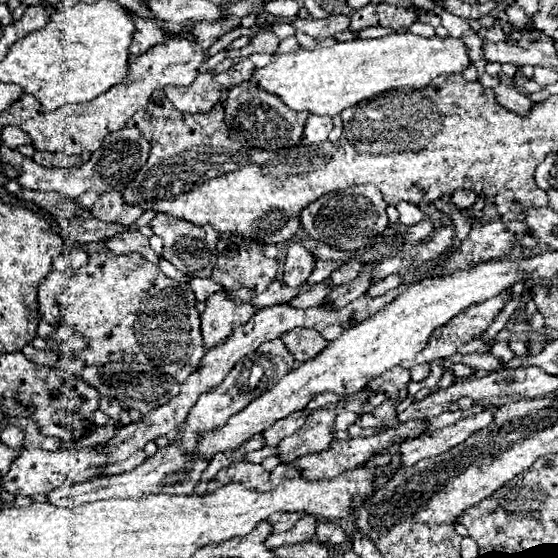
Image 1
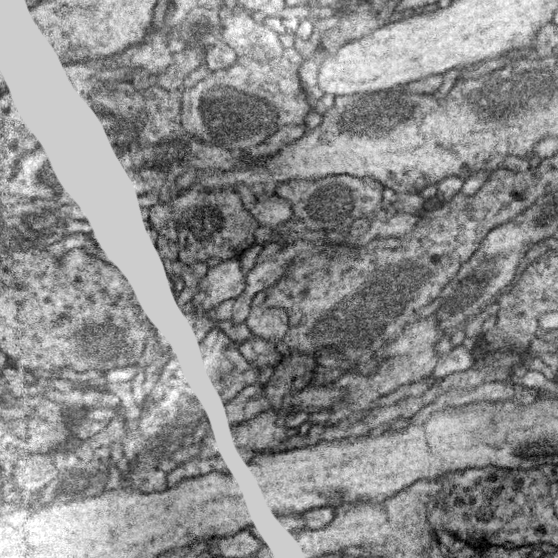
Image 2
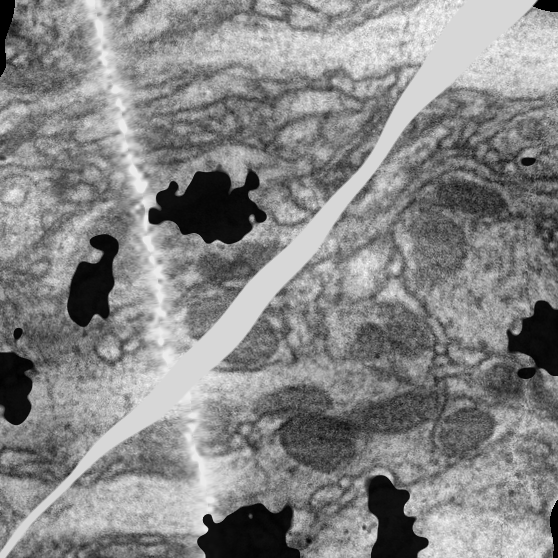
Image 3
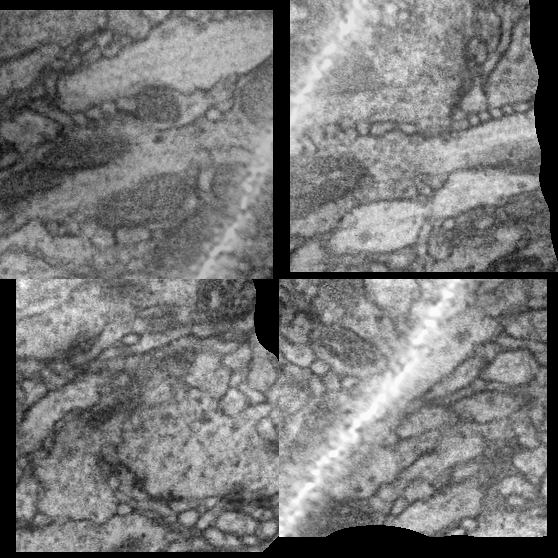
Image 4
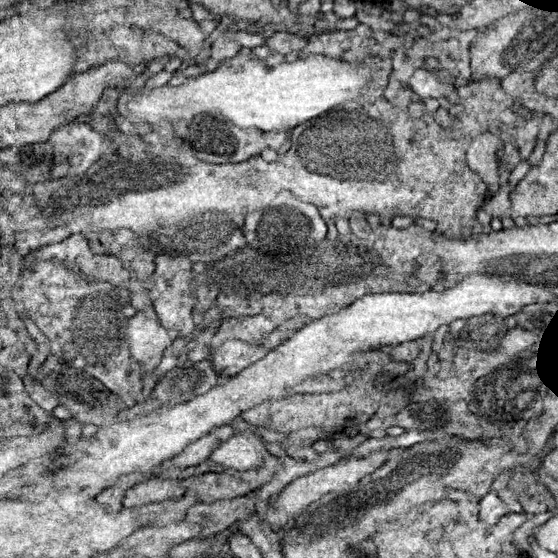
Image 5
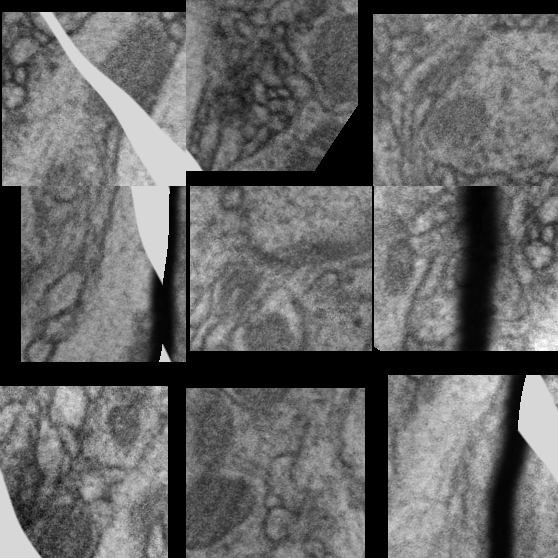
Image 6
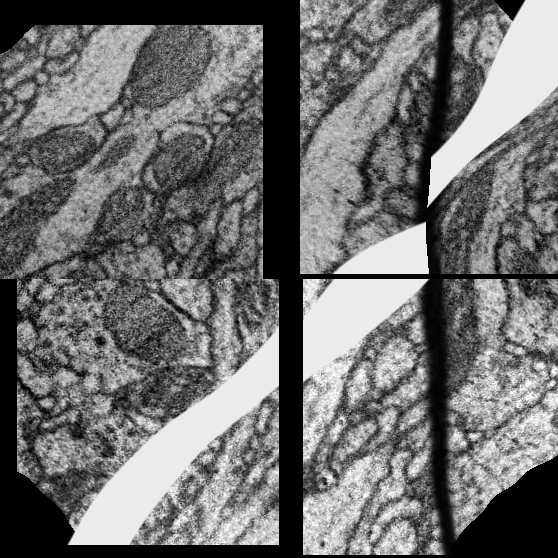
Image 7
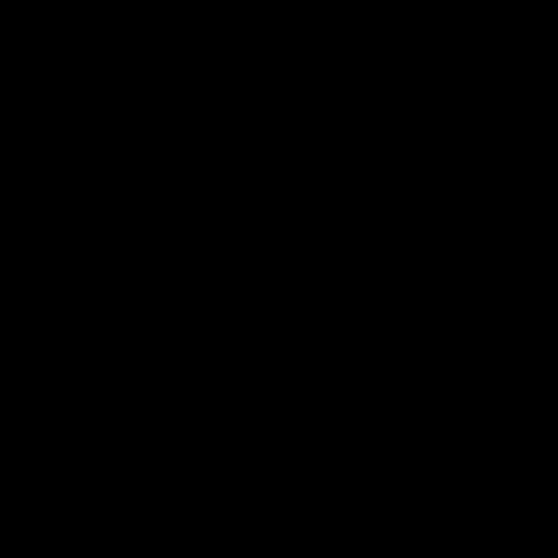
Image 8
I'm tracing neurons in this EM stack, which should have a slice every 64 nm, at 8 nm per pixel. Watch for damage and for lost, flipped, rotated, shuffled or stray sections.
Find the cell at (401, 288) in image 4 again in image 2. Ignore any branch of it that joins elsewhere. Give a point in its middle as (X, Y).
(227, 281)

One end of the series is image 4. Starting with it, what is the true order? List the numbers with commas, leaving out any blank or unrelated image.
4, 5, 7, 1, 3, 6, 2

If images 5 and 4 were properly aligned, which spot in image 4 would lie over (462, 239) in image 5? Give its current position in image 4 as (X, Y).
(441, 138)

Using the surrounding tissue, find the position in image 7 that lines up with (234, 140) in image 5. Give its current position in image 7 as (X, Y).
(84, 137)

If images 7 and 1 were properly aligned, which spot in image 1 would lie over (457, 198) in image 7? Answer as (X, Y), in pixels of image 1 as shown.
(522, 405)

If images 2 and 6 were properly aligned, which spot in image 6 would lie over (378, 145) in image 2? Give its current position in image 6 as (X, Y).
(103, 53)

